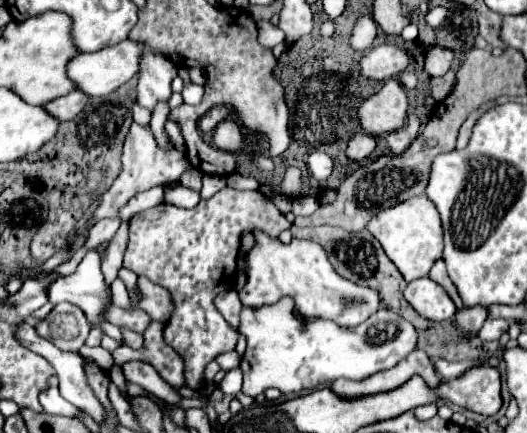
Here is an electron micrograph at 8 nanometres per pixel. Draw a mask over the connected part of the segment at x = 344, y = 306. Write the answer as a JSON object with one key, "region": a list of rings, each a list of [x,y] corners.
{"region":[[[254,231],[254,247],[246,255],[248,283],[238,293],[240,301],[250,307],[274,303],[290,295],[296,301],[296,311],[304,319],[330,319],[340,327],[356,327],[380,309],[380,297],[374,289],[356,285],[340,277],[328,261],[326,251],[310,239],[292,239],[284,245],[280,239]]]}

